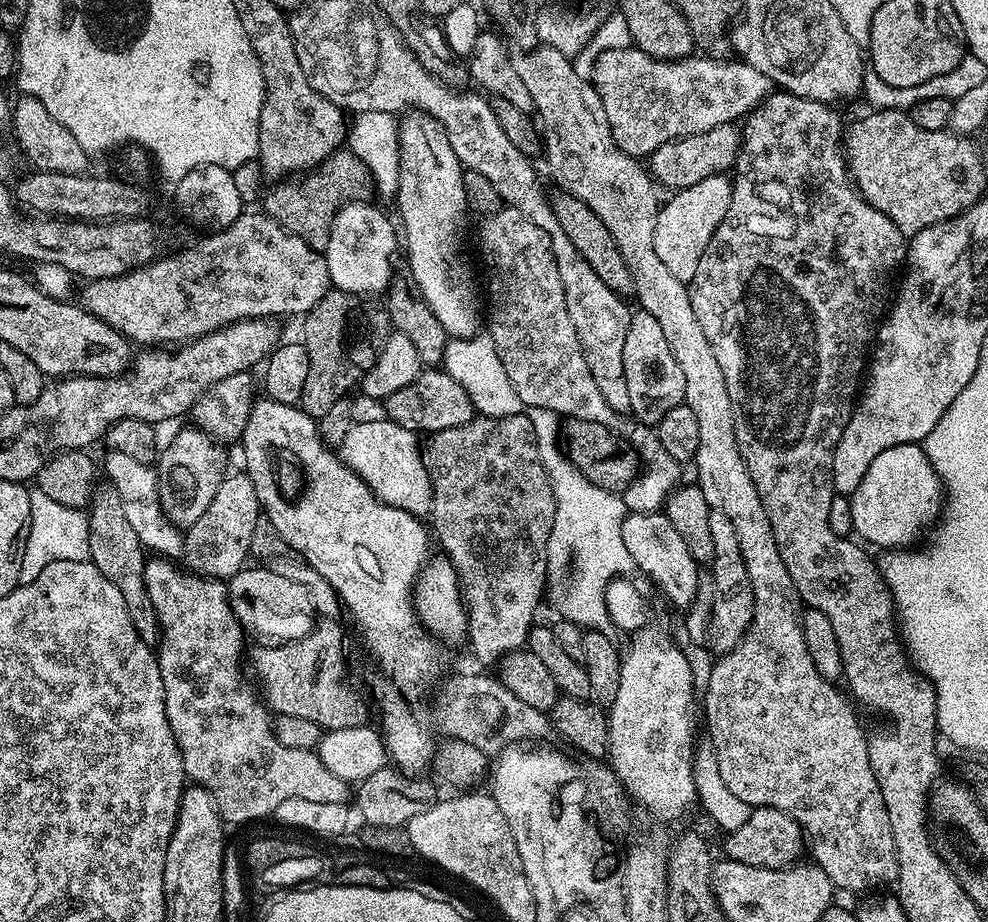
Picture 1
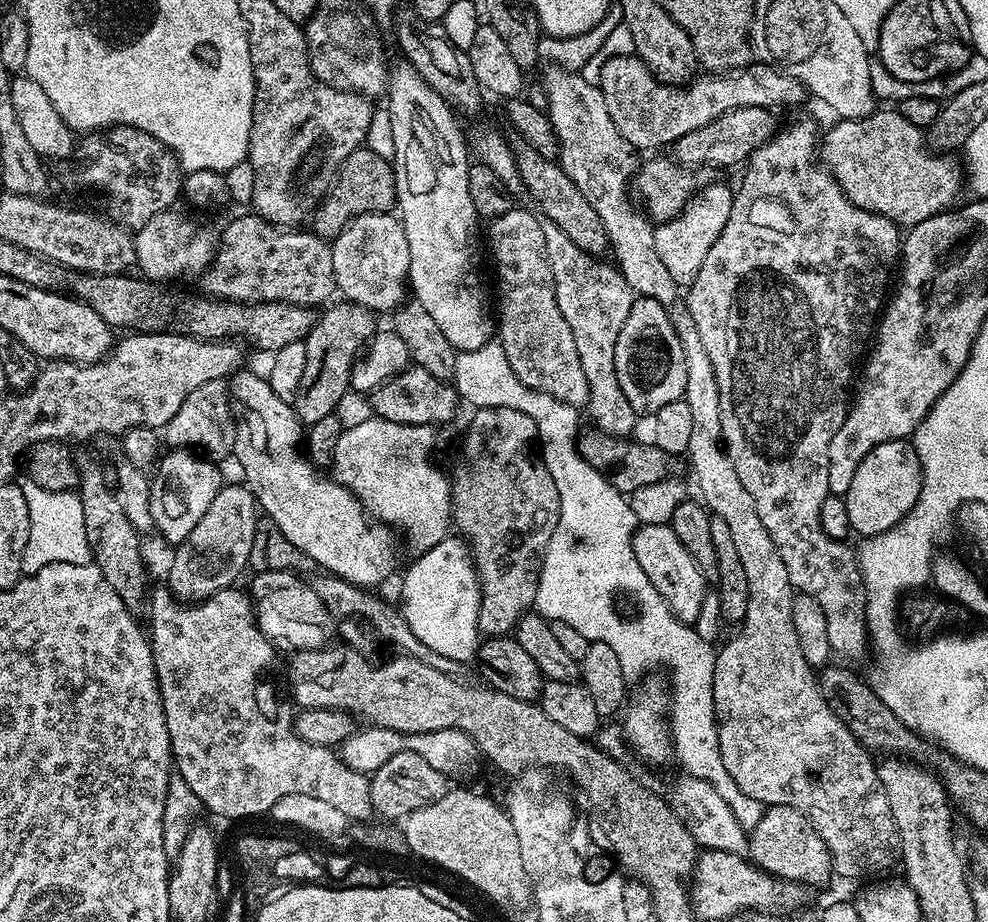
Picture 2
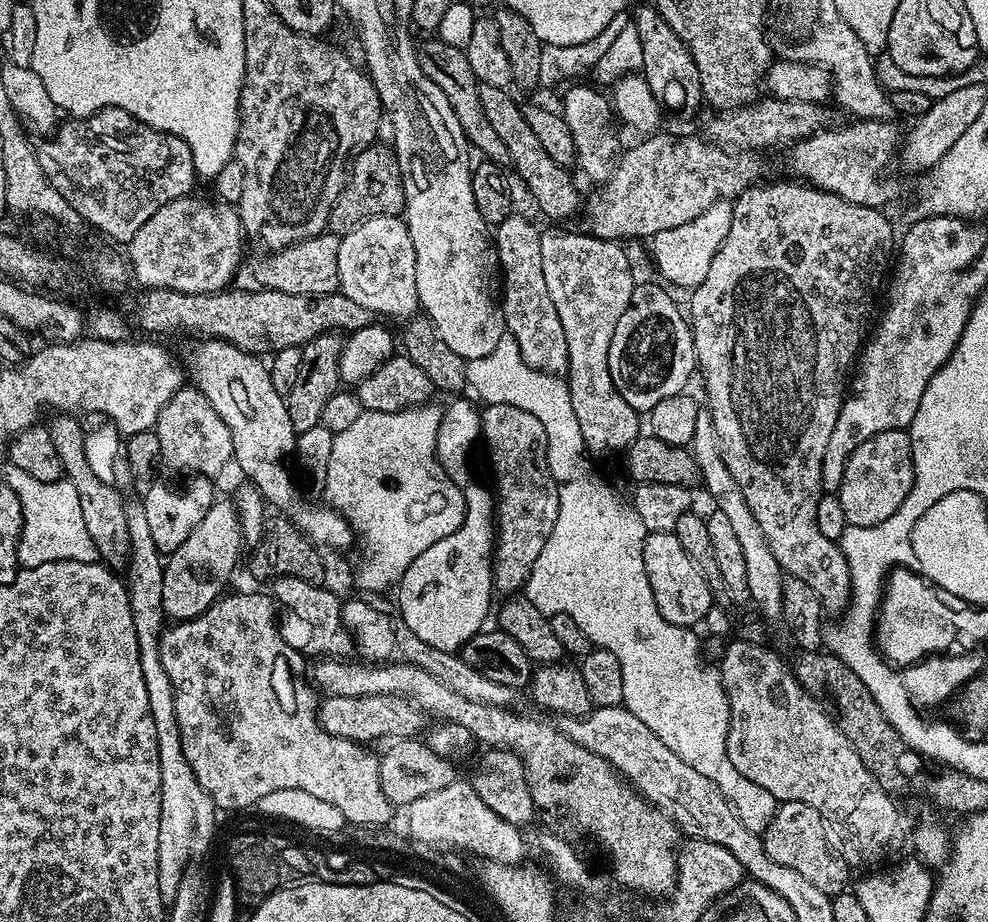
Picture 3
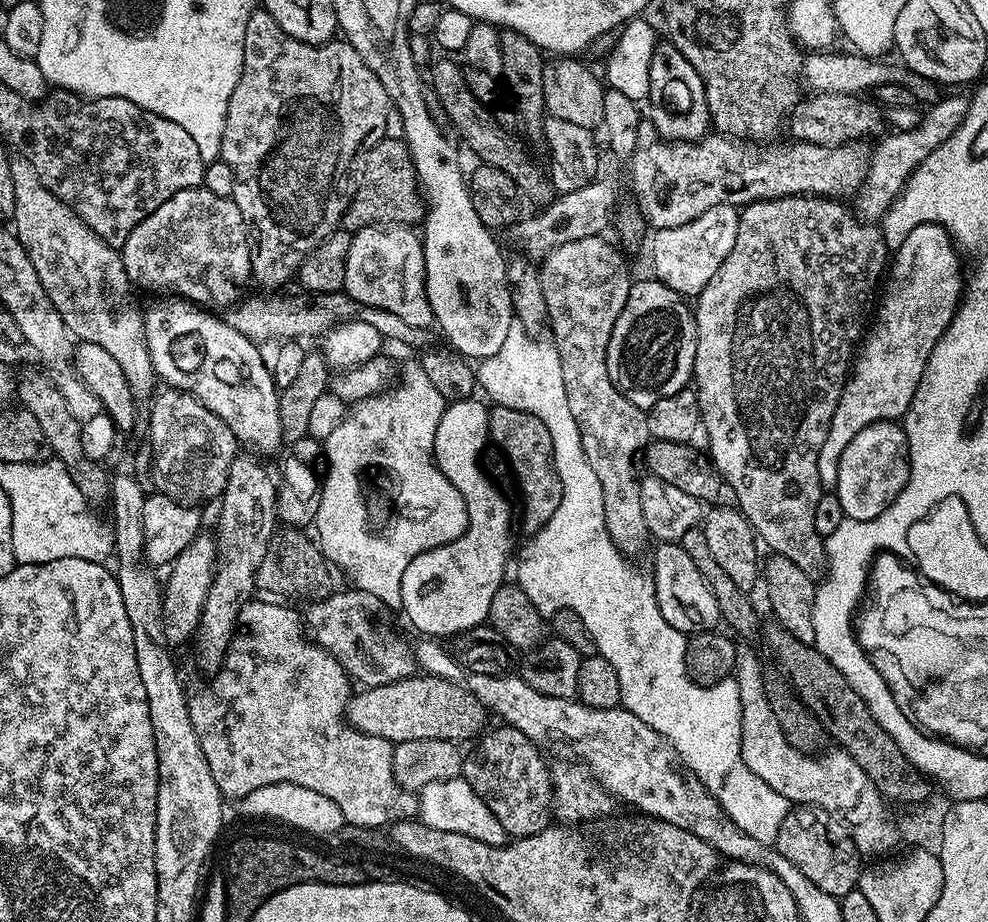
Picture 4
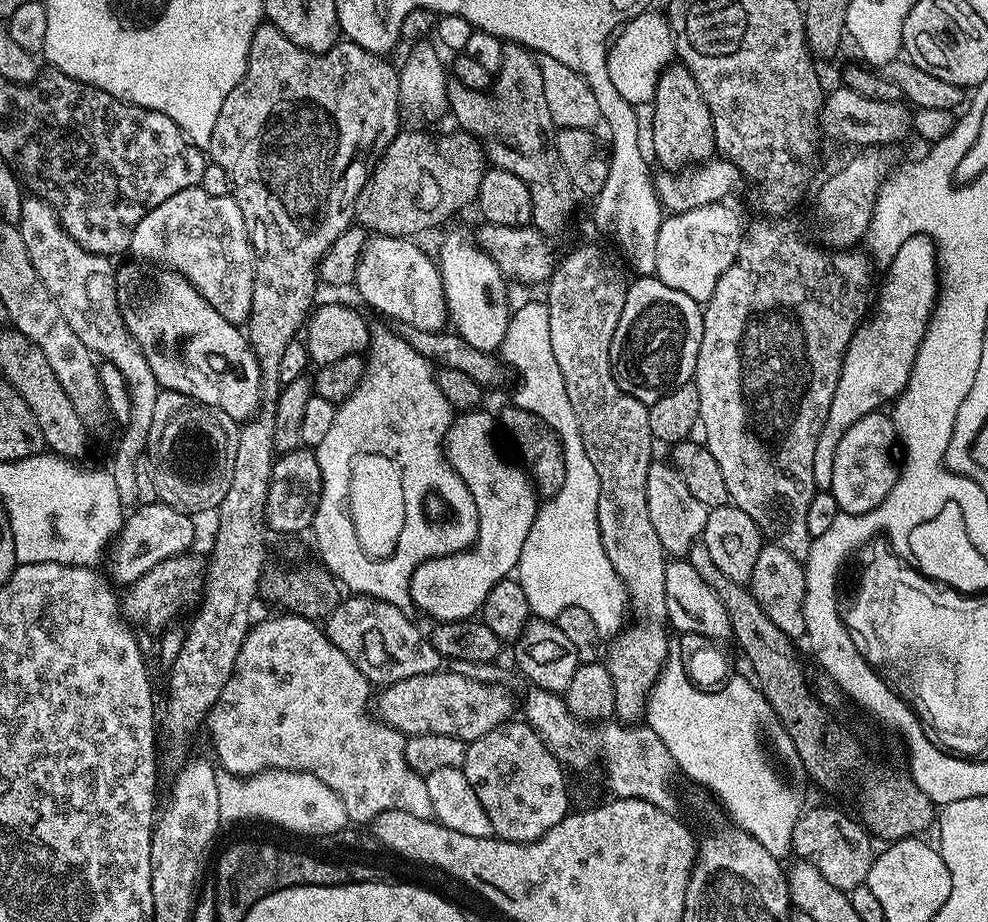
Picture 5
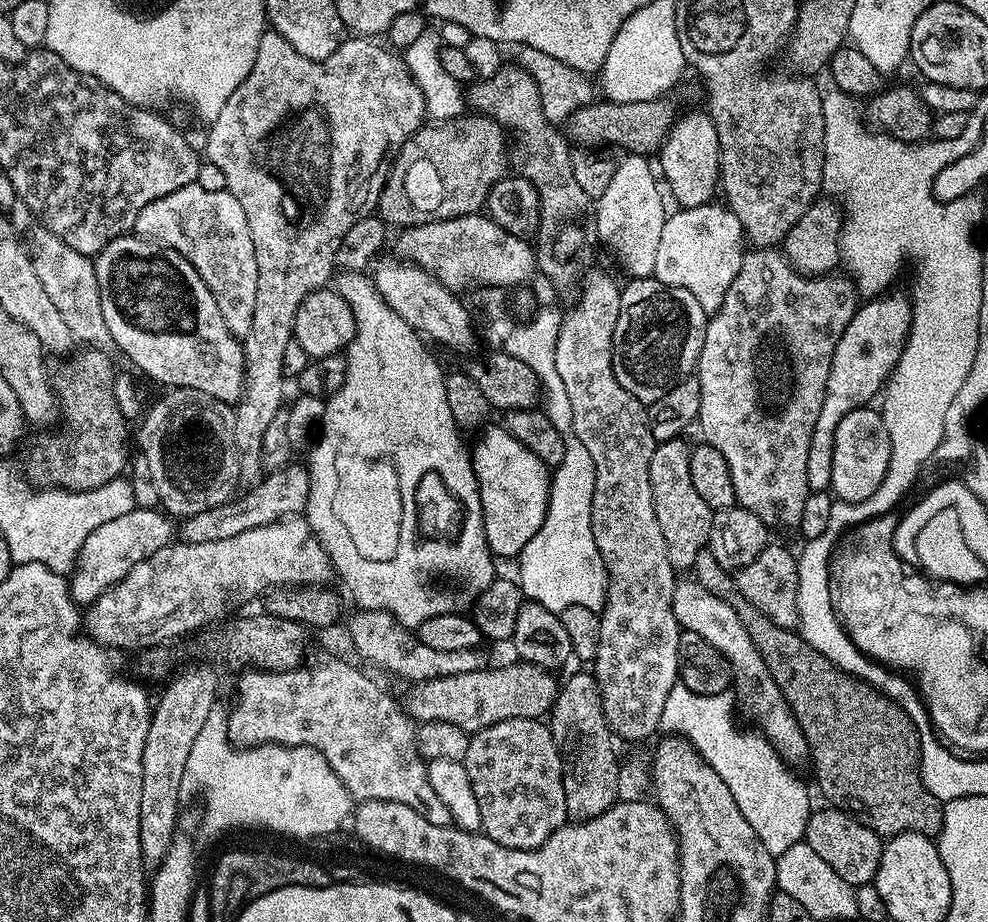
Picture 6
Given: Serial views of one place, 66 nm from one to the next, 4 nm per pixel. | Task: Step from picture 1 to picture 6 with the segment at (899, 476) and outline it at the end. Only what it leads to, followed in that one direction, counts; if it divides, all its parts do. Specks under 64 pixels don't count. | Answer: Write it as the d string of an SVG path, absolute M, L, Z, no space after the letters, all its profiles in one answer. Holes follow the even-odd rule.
M865 406L850 410L838 430L834 430L834 462L830 466L830 478L835 495L848 504L857 504L865 500L878 486L882 486L884 471L890 466L892 447L886 422L875 407Z

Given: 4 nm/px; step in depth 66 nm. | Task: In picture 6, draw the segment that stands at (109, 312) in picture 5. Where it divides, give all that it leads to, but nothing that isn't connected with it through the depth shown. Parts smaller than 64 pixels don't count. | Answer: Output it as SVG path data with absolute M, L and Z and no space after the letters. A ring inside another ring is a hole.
M36 226L32 232L30 255L34 274L38 274L46 294L50 294L54 306L58 306L58 311L62 313L66 326L70 326L73 337L77 341L82 340L82 344L86 346L107 345L110 337L106 318L102 316L102 294L98 290L95 263L77 250L72 250L62 238L43 226Z

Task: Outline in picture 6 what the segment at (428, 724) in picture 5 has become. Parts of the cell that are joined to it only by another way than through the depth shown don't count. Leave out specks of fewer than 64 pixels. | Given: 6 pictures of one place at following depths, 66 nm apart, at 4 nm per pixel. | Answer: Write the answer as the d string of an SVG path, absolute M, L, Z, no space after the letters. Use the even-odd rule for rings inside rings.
M528 661L515 663L413 683L409 687L412 689L408 692L406 711L420 724L446 721L469 734L508 719L545 717L559 692L559 683L553 678L555 675Z

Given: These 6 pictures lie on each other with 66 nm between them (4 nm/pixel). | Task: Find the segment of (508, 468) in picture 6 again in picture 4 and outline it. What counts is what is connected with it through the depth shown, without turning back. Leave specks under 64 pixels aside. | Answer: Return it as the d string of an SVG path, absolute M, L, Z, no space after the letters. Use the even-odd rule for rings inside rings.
M471 396L465 400L447 403L442 418L439 419L438 429L435 430L434 450L432 454L436 465L444 477L460 495L466 504L467 528L454 542L446 546L435 547L434 550L423 551L417 558L406 566L402 576L400 599L401 611L405 612L409 622L420 631L421 635L430 638L451 638L474 625L483 624L488 619L491 599L504 583L508 558L514 546L512 538L512 520L514 524L514 506L507 496L498 491L497 486L482 474L480 458L482 450L488 446L489 407L483 400Z

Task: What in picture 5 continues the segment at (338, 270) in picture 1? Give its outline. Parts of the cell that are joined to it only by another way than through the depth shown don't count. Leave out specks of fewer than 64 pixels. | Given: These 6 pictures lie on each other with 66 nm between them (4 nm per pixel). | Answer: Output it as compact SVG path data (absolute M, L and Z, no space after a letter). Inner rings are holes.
M373 235L367 246L362 250L362 258L358 262L358 270L354 288L360 291L360 296L376 312L397 320L400 326L414 326L414 330L430 330L443 332L449 323L448 304L445 301L444 287L440 278L437 261L432 260L416 245L417 241L403 236Z

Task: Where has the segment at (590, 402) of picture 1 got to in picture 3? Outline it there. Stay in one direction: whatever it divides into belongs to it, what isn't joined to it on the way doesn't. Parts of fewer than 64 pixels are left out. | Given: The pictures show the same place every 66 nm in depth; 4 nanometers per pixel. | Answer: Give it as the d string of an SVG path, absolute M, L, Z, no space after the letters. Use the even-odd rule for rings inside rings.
M511 214L494 228L494 247L499 271L502 273L502 307L504 309L505 329L518 342L518 350L522 358L532 368L540 372L564 374L568 371L568 347L566 334L562 330L562 322L558 322L558 310L554 310L554 302L550 302L550 294L546 290L546 274L542 274L542 246L538 230L524 216Z

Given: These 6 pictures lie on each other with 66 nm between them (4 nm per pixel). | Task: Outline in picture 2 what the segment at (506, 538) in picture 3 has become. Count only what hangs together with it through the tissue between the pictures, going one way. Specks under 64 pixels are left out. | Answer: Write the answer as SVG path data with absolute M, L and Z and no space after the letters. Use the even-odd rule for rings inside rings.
M477 408L464 432L460 457L450 471L452 524L471 549L481 592L477 626L485 637L506 636L521 616L535 605L538 578L550 538L558 526L560 499L558 486L550 478L537 448L536 423L530 414L509 408Z

